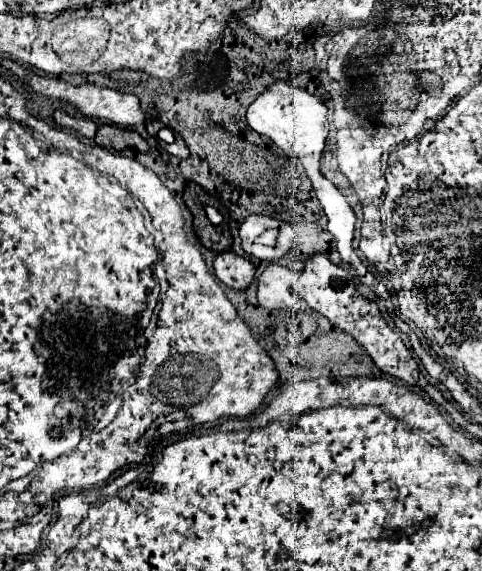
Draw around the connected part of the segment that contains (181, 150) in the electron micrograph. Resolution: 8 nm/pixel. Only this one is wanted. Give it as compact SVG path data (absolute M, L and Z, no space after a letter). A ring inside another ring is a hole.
M175 136L173 144L163 144L163 150L169 152L169 154L173 154L173 156L177 156L177 158L181 158L181 160L189 158L189 150L187 150L187 146L185 146L185 142L183 142L181 136Z

